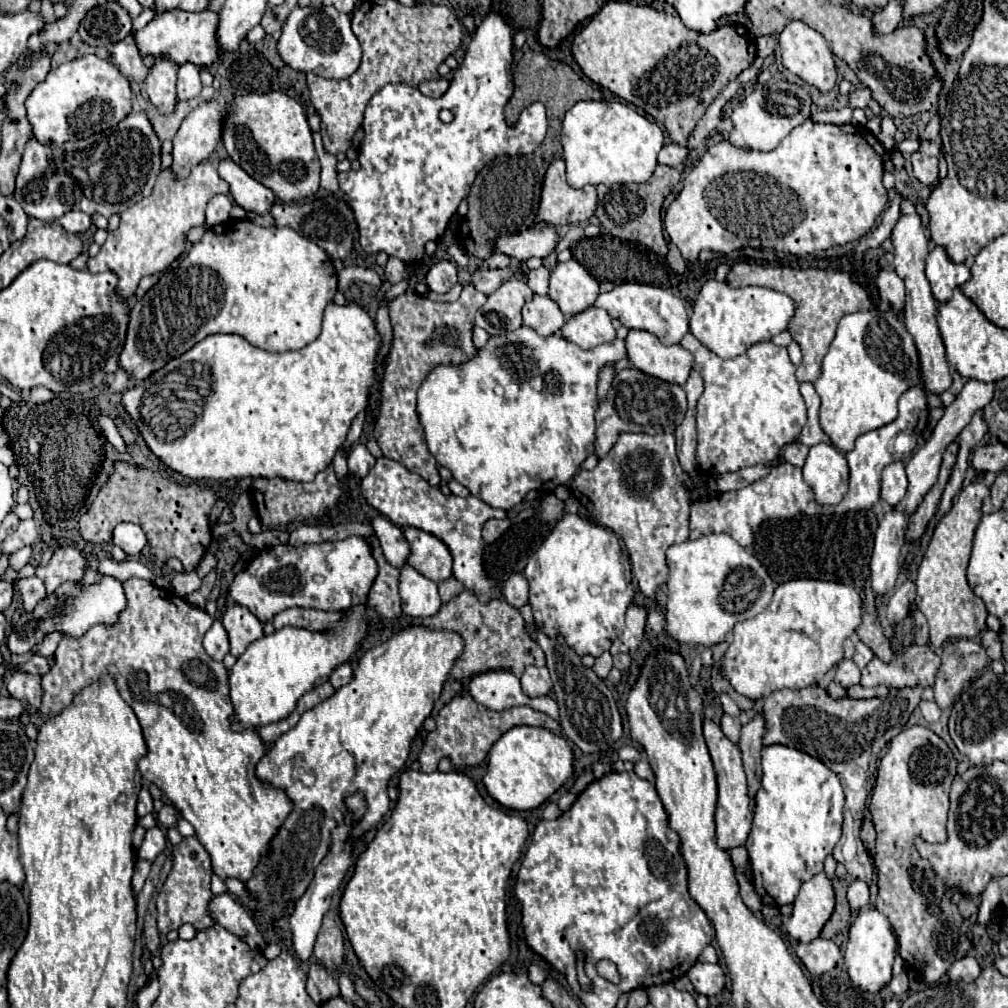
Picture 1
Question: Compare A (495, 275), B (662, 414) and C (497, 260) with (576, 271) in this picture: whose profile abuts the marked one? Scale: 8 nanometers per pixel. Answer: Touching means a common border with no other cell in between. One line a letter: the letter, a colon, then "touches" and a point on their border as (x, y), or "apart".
A: apart
B: apart
C: apart

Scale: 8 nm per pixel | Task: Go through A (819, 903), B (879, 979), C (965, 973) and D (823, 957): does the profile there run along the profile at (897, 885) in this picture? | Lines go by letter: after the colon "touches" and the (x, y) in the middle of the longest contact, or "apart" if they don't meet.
A: apart
B: touches (890, 924)
C: touches (954, 962)
D: apart

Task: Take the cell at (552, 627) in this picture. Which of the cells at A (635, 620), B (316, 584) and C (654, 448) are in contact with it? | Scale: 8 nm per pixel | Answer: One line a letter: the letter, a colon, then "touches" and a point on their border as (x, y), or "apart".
A: touches (622, 629)
B: apart
C: touches (620, 542)

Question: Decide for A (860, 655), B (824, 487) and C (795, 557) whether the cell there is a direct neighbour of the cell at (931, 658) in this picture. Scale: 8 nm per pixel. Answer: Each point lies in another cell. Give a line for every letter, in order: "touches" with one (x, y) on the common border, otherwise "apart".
A: touches (868, 663)
B: apart
C: touches (882, 661)

